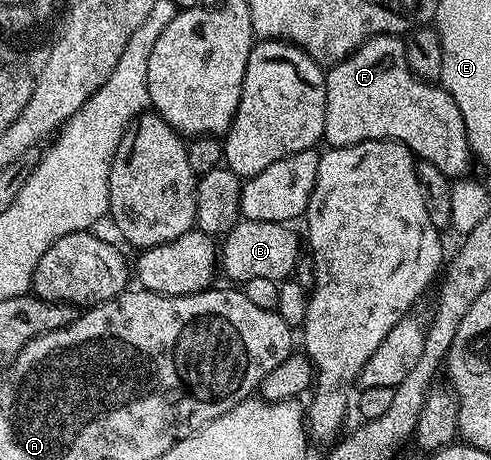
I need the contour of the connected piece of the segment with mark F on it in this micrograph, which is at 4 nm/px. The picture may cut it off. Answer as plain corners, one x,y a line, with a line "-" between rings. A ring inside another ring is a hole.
380,34
368,39
360,44
358,48
347,55
342,61
331,65
325,71
326,76
326,115
324,116
324,142
327,147
336,146
355,146
361,142
371,142
372,140
386,140
388,142
402,142
410,149
423,163
435,166
441,174
446,175
451,180
461,179
470,170
470,162
472,166
472,155
470,146
466,142
466,125
464,124
464,116
460,116
460,108
456,104
456,100
452,100
452,96
441,85
432,82
423,82
421,78
412,73
410,65
406,59
406,44
401,37
392,34

